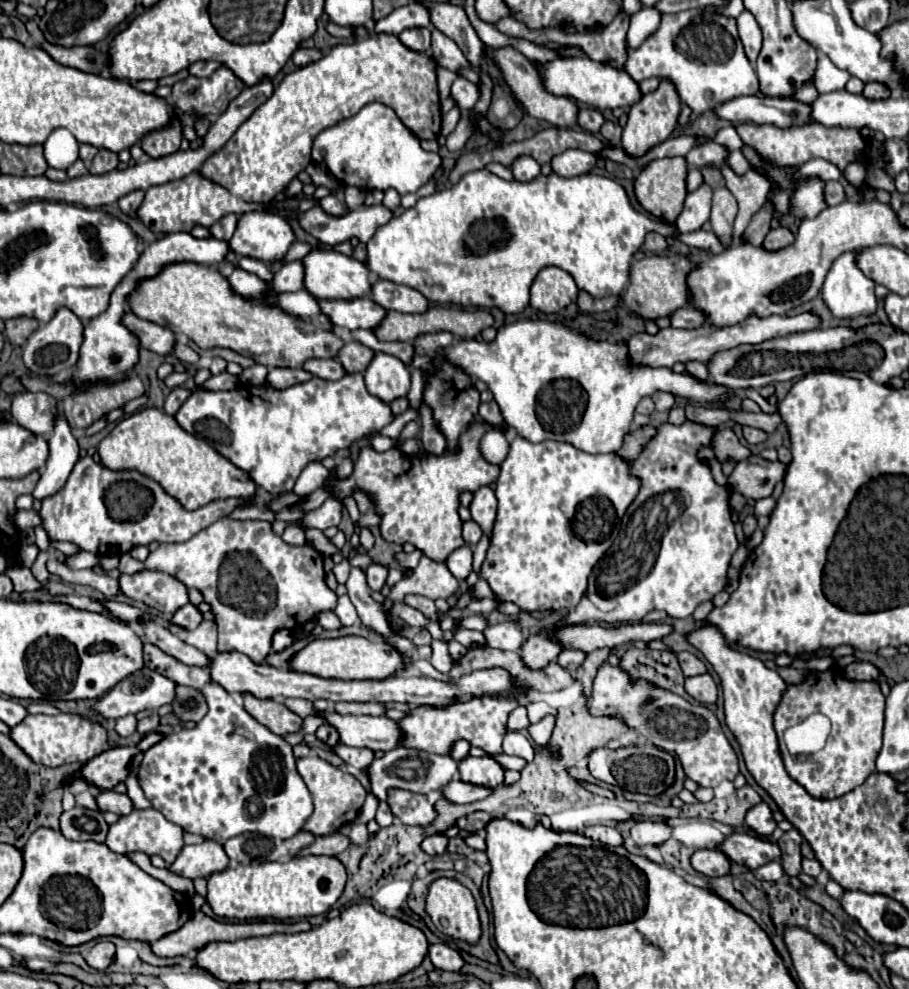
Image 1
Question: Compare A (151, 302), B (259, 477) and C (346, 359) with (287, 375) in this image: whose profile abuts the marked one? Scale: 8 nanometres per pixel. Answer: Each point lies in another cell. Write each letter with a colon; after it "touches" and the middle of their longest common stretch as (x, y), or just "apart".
A: touches (285, 367)
B: touches (288, 386)
C: apart

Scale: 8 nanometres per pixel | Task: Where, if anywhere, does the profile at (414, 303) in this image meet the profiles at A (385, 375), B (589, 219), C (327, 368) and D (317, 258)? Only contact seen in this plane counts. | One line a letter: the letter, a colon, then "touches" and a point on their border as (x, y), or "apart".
A: apart
B: touches (407, 286)
C: apart
D: touches (371, 288)

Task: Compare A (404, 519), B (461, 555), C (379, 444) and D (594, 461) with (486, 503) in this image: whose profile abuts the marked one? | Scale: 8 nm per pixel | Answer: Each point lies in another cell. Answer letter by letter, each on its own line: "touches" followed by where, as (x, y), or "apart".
A: touches (480, 488)
B: apart
C: apart
D: touches (495, 515)

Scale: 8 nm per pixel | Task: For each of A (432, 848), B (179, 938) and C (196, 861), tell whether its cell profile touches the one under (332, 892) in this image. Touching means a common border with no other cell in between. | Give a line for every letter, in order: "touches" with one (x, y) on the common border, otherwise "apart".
A: apart
B: touches (254, 920)
C: touches (217, 872)

